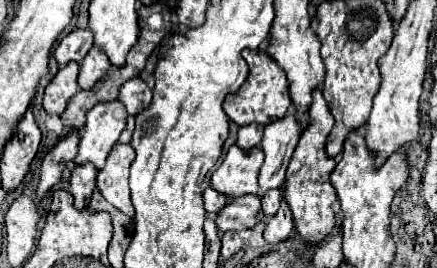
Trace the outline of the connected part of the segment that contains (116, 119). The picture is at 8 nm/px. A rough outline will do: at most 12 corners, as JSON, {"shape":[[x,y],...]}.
{"shape":[[117,104],[87,112],[73,164],[97,170],[125,128],[127,112]]}

